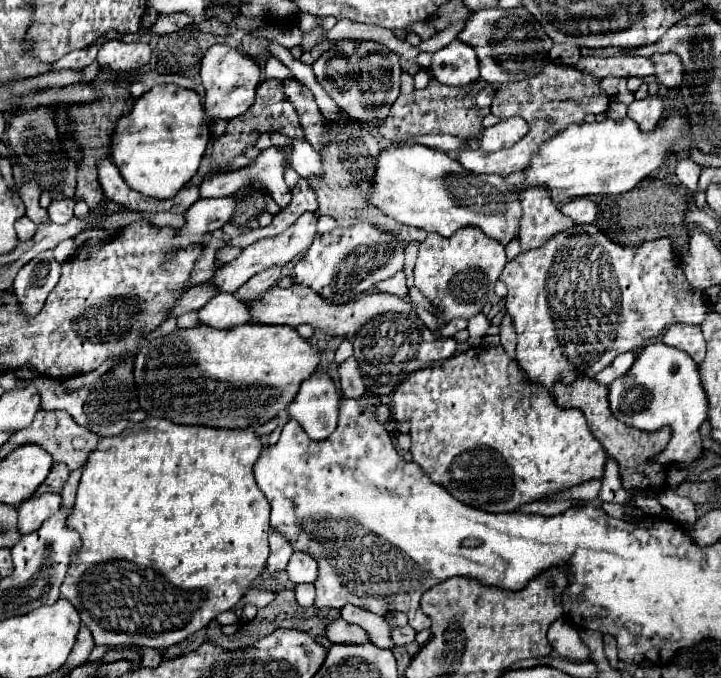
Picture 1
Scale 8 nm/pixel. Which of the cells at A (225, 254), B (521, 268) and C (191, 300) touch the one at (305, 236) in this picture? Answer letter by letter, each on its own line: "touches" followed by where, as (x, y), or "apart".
A: touches (235, 257)
B: apart
C: touches (215, 285)

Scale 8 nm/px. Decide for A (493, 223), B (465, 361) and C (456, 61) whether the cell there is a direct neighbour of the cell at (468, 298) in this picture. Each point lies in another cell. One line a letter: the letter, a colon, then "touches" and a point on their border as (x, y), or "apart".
A: touches (466, 226)
B: apart
C: apart

